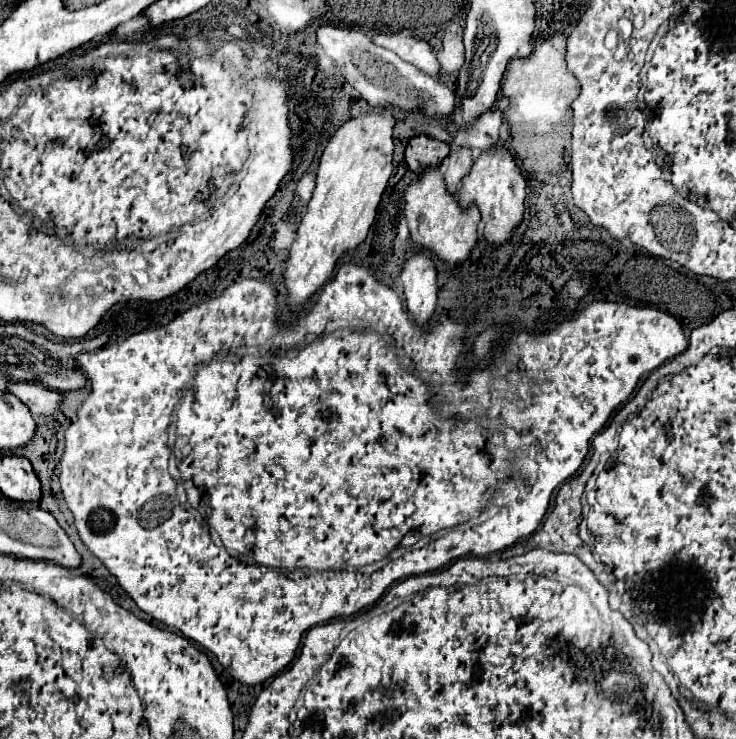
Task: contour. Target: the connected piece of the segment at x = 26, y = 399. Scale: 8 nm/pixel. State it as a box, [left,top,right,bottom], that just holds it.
[7,381,61,417]

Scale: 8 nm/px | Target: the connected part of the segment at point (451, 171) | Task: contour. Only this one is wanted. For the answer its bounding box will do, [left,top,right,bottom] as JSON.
[445,147,473,193]

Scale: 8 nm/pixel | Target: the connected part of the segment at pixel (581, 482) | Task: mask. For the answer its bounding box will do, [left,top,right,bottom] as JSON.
[511,465,591,555]

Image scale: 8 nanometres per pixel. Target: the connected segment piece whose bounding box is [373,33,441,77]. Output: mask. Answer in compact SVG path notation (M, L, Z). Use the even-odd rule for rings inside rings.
M379 33L373 37L375 45L381 45L385 49L391 49L397 53L403 61L419 67L423 73L431 77L439 77L439 61L435 59L435 53L427 41L421 41L411 35L399 35L399 33Z

